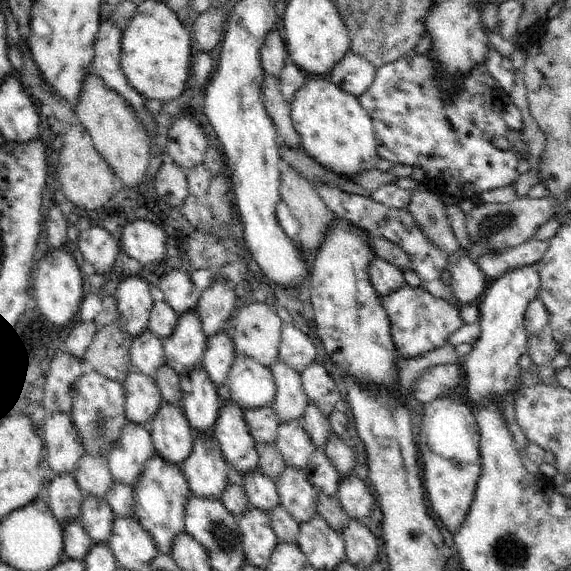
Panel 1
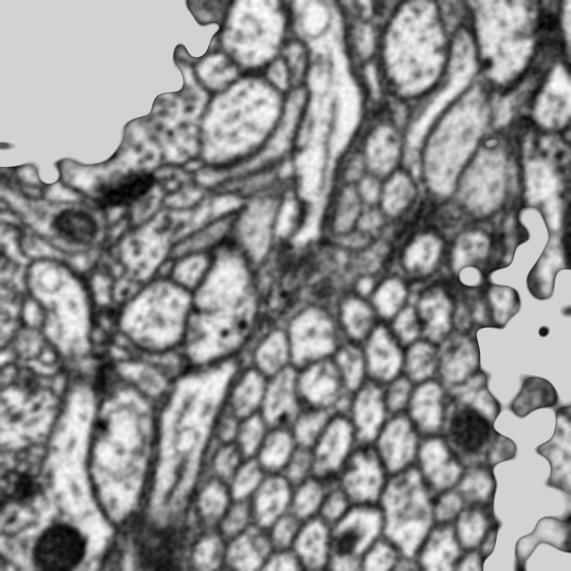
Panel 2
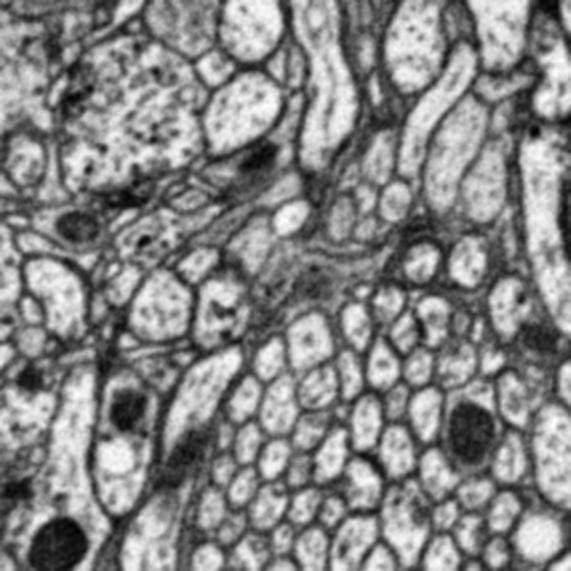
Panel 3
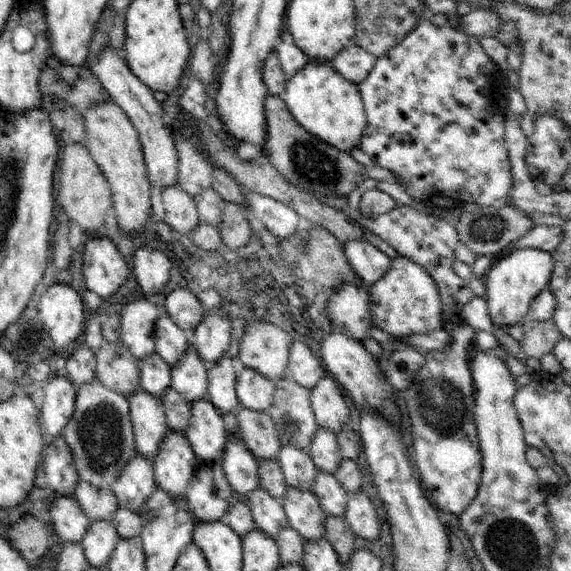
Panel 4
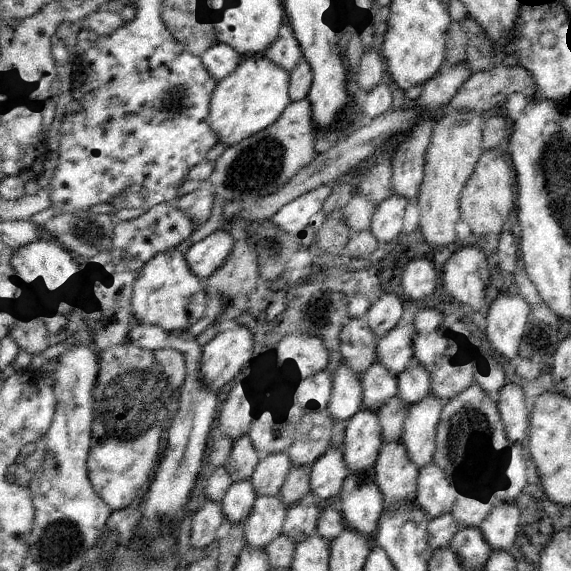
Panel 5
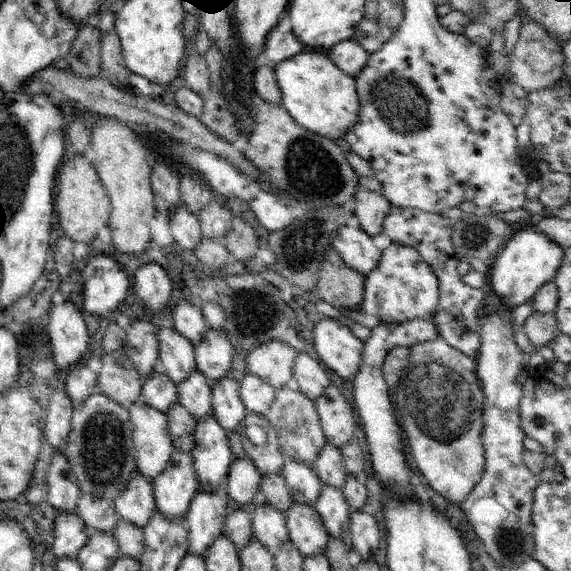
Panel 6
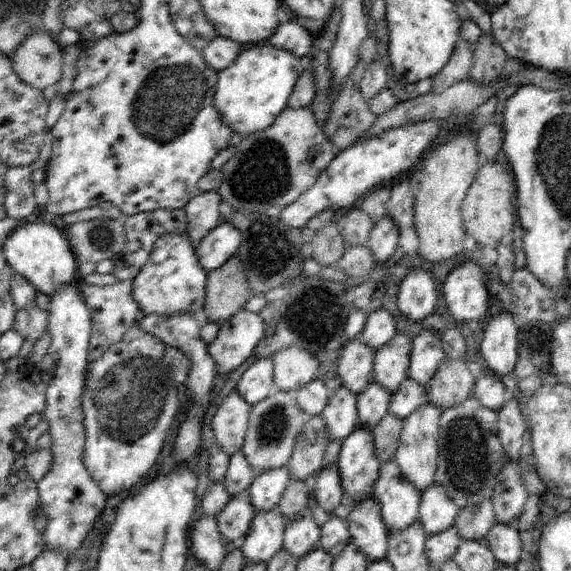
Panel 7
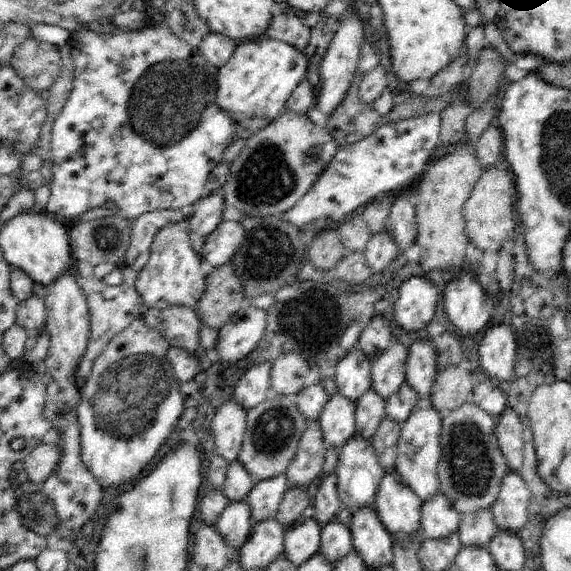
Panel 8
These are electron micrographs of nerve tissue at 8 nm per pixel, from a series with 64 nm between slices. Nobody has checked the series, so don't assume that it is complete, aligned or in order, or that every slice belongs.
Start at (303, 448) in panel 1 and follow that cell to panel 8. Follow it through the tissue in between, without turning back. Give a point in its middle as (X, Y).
(264, 497)

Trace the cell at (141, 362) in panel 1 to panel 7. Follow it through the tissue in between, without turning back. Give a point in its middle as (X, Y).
(409, 396)

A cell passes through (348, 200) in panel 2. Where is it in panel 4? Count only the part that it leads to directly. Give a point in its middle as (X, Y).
(235, 231)

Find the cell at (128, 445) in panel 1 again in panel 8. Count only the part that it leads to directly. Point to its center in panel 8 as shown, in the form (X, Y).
(438, 520)

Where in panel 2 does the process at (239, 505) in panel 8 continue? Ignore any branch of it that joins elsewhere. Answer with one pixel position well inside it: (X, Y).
(248, 475)

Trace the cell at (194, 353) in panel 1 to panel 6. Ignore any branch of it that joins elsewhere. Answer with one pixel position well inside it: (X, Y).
(195, 394)

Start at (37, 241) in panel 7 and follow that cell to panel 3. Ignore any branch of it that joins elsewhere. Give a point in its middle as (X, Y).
(59, 289)

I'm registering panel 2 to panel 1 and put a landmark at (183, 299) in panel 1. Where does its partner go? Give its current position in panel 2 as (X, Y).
(387, 299)

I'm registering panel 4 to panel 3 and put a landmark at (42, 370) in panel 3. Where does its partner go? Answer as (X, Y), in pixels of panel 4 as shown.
(528, 370)

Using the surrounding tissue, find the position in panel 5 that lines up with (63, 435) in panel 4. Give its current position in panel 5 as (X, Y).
(507, 435)

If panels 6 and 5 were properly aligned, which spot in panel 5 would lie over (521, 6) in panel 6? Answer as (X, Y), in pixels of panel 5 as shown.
(49, 6)

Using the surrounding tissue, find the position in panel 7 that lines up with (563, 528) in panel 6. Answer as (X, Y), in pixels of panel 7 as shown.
(7, 528)

